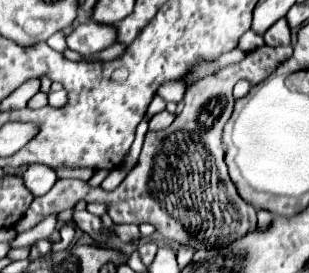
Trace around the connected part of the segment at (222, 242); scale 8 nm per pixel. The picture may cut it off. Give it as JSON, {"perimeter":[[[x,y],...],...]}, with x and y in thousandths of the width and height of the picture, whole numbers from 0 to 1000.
{"perimeter":[[[854,165],[796,194],[777,231],[738,238],[706,267],[615,311],[595,355],[595,392],[563,451],[544,473],[472,487],[453,590],[369,700],[285,685],[259,656],[188,656],[149,714],[104,736],[84,788],[52,817],[52,846],[91,846],[155,788],[233,766],[259,729],[272,729],[278,744],[343,744],[343,780],[369,802],[369,817],[485,817],[531,875],[576,883],[621,905],[628,919],[718,912],[731,905],[731,890],[783,875],[783,861],[803,861],[828,832],[828,766],[783,736],[738,648],[725,597],[725,531],[712,509],[718,465],[744,436],[757,399],[751,326],[764,297],[803,289],[816,311],[828,311],[854,297],[939,201],[945,165]]]}

